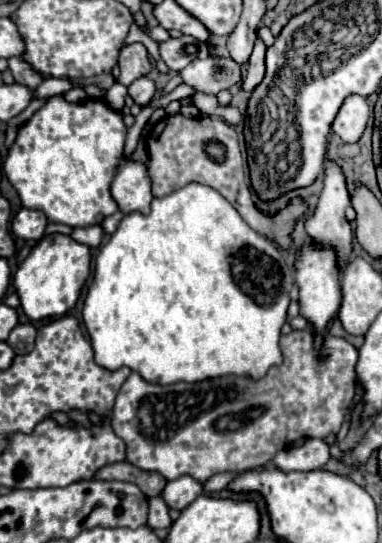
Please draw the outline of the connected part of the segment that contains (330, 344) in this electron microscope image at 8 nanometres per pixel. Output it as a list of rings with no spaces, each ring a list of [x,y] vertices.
[[[294,330],[288,336],[282,336],[280,350],[284,362],[270,368],[260,380],[252,380],[250,376],[220,376],[194,384],[176,382],[160,386],[146,382],[138,372],[132,372],[122,384],[112,410],[112,428],[126,442],[128,462],[148,472],[160,472],[166,480],[188,474],[206,482],[218,472],[244,472],[266,466],[278,450],[300,438],[324,438],[338,432],[356,390],[358,350],[344,338],[326,336],[322,350],[324,358],[320,360],[310,330]]]

